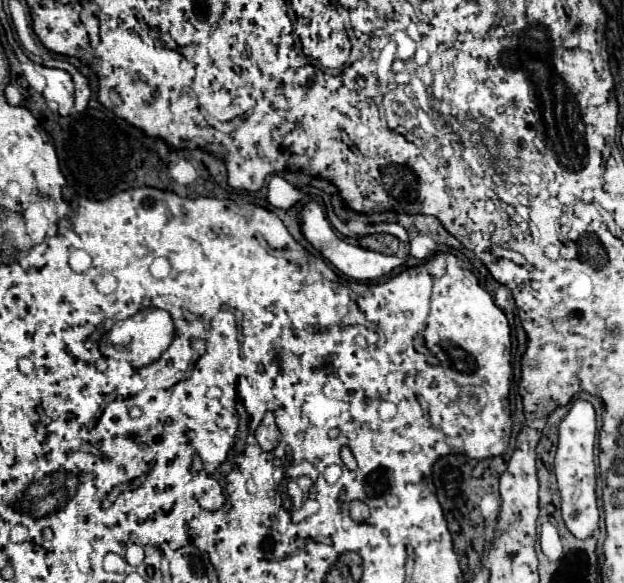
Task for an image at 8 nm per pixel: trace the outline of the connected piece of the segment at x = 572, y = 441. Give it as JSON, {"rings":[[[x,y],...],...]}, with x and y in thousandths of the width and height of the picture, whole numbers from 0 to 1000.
{"rings":[[[923,686],[913,707],[897,724],[894,738],[897,744],[894,744],[894,775],[888,786],[888,813],[901,851],[901,889],[910,909],[923,923],[946,923],[962,906],[958,902],[962,875],[955,854],[955,792],[952,792],[958,731],[955,731],[955,707],[949,693],[939,686]]]}

